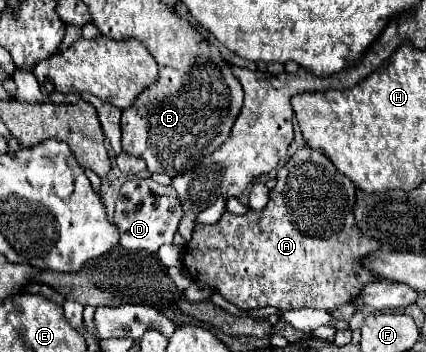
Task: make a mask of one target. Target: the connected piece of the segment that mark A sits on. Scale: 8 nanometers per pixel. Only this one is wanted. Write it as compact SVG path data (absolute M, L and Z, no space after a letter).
M305 146L297 150L277 172L277 186L271 190L271 200L265 210L247 210L245 214L225 212L213 226L195 224L193 240L185 248L183 266L189 276L217 290L227 302L241 310L265 306L291 310L307 306L331 312L341 304L355 300L361 286L367 286L379 278L375 272L369 274L369 270L361 266L373 252L381 250L383 244L375 238L365 238L361 230L357 230L353 218L355 190L357 188L353 182L345 178L325 154Z

